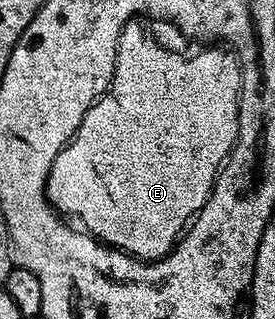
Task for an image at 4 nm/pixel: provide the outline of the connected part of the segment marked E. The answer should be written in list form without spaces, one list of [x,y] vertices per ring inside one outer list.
[[[138,19],[131,20],[121,30],[111,87],[96,100],[95,105],[85,114],[85,118],[81,118],[81,126],[74,129],[71,141],[63,145],[60,152],[55,153],[55,161],[47,179],[47,200],[50,201],[52,208],[64,217],[76,216],[80,220],[78,223],[103,244],[119,248],[139,260],[148,261],[160,260],[162,256],[171,253],[179,243],[179,237],[205,206],[215,185],[215,177],[230,156],[239,133],[239,92],[243,89],[243,72],[239,68],[239,60],[234,52],[223,46],[204,47],[207,48],[204,52],[191,57],[170,56],[161,45],[155,44],[153,37],[147,36],[146,30],[139,23]]]

